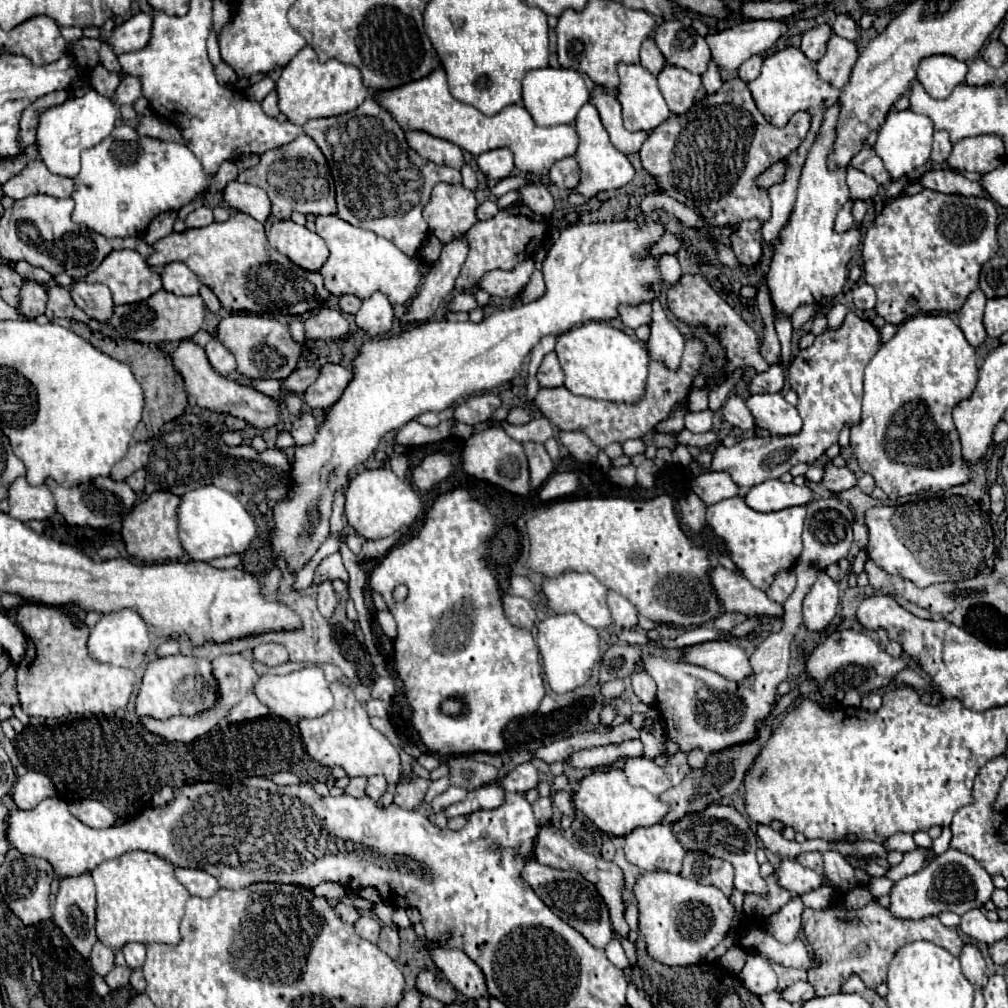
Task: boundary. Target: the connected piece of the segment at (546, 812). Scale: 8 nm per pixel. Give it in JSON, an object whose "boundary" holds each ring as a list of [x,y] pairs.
{"boundary":[[[538,798],[532,804],[532,808],[534,808],[534,816],[536,816],[540,826],[550,822],[550,818],[552,818],[552,800],[550,798]]]}

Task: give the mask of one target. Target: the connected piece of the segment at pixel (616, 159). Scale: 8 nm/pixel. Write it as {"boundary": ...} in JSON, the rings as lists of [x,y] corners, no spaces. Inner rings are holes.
{"boundary":[[[586,102],[580,108],[580,112],[576,116],[576,134],[578,134],[580,142],[578,142],[578,150],[576,150],[574,156],[576,156],[576,160],[580,164],[582,174],[580,174],[580,184],[570,190],[572,194],[580,194],[584,198],[592,198],[592,196],[596,196],[602,190],[622,188],[624,184],[628,184],[634,178],[634,168],[632,168],[630,160],[610,144],[608,132],[604,130],[604,126],[600,122],[598,110],[594,108],[594,104]]]}

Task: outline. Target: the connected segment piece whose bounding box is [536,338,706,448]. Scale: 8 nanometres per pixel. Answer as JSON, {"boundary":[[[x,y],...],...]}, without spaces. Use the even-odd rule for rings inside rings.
{"boundary":[[[686,340],[682,366],[680,370],[672,372],[664,364],[650,362],[648,372],[648,384],[646,384],[646,396],[638,404],[614,404],[604,400],[592,400],[586,396],[576,396],[564,386],[556,388],[540,388],[536,394],[536,406],[540,408],[542,416],[546,416],[552,424],[556,424],[560,430],[578,430],[584,432],[598,448],[606,448],[612,442],[626,442],[628,438],[640,438],[648,430],[652,430],[660,420],[664,420],[674,404],[682,402],[692,388],[694,376],[700,372],[700,366],[706,360],[706,350],[700,340]]]}

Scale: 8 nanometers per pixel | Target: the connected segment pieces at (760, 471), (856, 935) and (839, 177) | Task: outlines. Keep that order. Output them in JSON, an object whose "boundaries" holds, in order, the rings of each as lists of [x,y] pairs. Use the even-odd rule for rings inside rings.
{"boundaries":[[[[848,312],[840,328],[824,330],[820,336],[816,336],[814,344],[806,350],[800,350],[788,366],[790,388],[798,394],[796,410],[804,420],[802,430],[792,436],[744,438],[732,448],[718,446],[708,472],[730,472],[738,486],[752,488],[764,480],[780,478],[780,474],[788,472],[798,462],[816,462],[832,444],[838,442],[842,426],[854,426],[860,422],[864,368],[880,346],[878,328],[860,318],[856,312]]],[[[836,896],[836,900],[824,910],[806,908],[802,914],[802,928],[808,944],[814,948],[814,964],[808,970],[808,982],[816,988],[818,996],[838,994],[842,984],[850,978],[850,974],[860,976],[868,988],[878,988],[886,982],[888,966],[894,954],[910,942],[932,940],[934,944],[946,948],[954,956],[958,956],[964,944],[958,932],[946,928],[936,916],[928,916],[922,920],[896,918],[888,908],[880,906],[876,900],[862,908],[848,910],[842,908],[840,896]]],[[[832,104],[824,112],[824,120],[820,126],[820,132],[808,152],[806,164],[800,174],[798,184],[798,196],[796,206],[790,216],[790,222],[780,234],[780,244],[774,246],[774,256],[768,272],[768,288],[772,304],[782,314],[792,314],[802,304],[816,304],[832,300],[836,294],[842,292],[844,282],[848,278],[848,262],[852,254],[858,250],[862,238],[860,228],[855,225],[843,233],[834,230],[834,218],[836,212],[844,206],[848,196],[846,186],[846,170],[856,168],[862,172],[868,172],[878,180],[878,184],[886,186],[892,182],[890,174],[886,172],[880,156],[874,152],[874,148],[864,142],[862,150],[850,160],[846,168],[828,168],[828,156],[832,152],[834,140],[836,140],[836,122],[840,114],[840,104]]]]}

